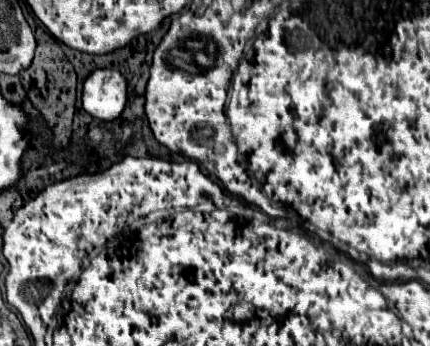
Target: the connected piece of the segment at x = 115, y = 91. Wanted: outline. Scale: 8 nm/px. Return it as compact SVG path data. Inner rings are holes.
M97 68L83 82L83 108L99 120L115 120L127 102L127 82L119 70Z

